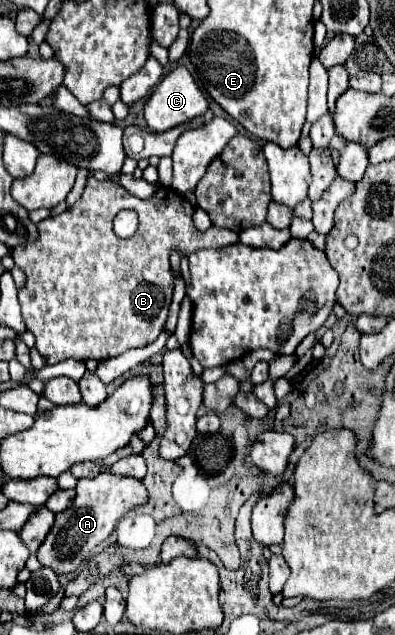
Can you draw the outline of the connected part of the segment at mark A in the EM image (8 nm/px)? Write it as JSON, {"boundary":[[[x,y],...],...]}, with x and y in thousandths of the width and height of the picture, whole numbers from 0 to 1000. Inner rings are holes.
{"boundary":[[[248,746],[243,753],[203,753],[192,765],[187,797],[142,813],[132,835],[116,850],[101,857],[91,876],[106,891],[132,894],[142,904],[187,901],[208,879],[233,869],[253,854],[273,850],[294,822],[329,803],[375,787],[375,772],[365,762],[329,750],[289,750],[289,746]]]}

